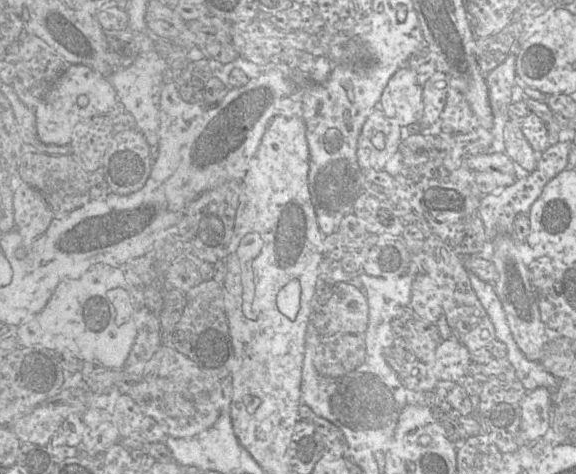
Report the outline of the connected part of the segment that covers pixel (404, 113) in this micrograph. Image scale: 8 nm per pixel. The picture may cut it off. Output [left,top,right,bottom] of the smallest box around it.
[378,65,423,127]

